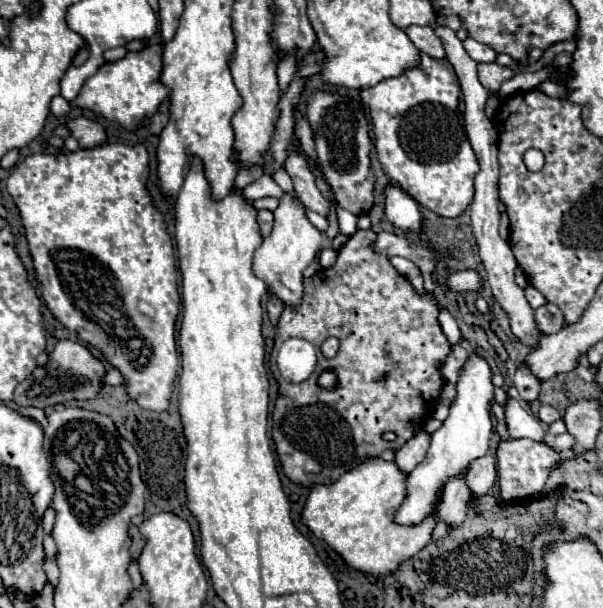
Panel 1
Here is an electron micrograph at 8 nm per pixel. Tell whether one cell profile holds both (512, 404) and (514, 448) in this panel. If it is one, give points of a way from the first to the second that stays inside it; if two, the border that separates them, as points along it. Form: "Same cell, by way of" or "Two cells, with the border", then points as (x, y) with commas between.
Two cells, with the border (510, 438), (529, 438), (532, 439), (534, 442), (547, 441)

